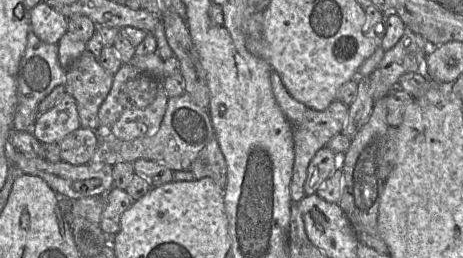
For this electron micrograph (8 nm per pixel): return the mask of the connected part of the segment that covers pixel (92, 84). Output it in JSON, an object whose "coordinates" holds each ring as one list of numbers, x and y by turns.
{"coordinates":[[86,49,67,69,64,88,77,104,81,127,97,130,98,111,109,94,113,75]]}

